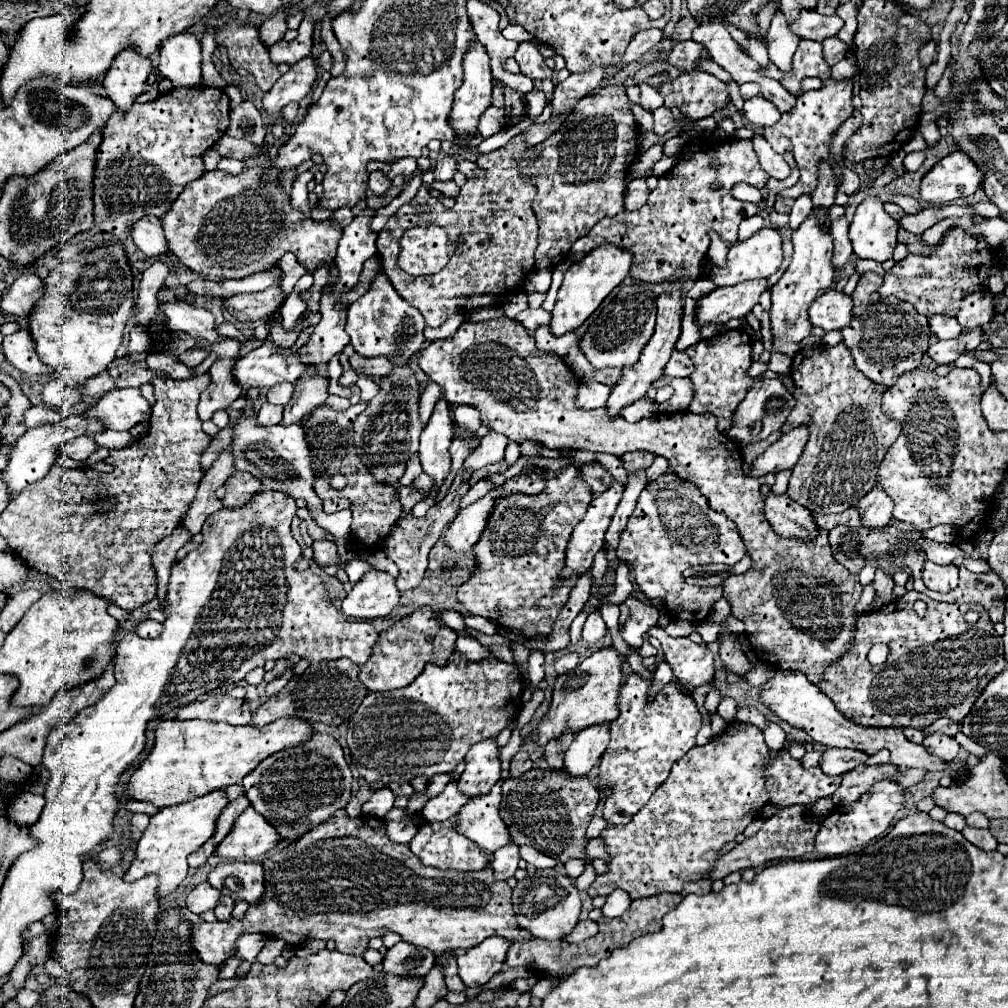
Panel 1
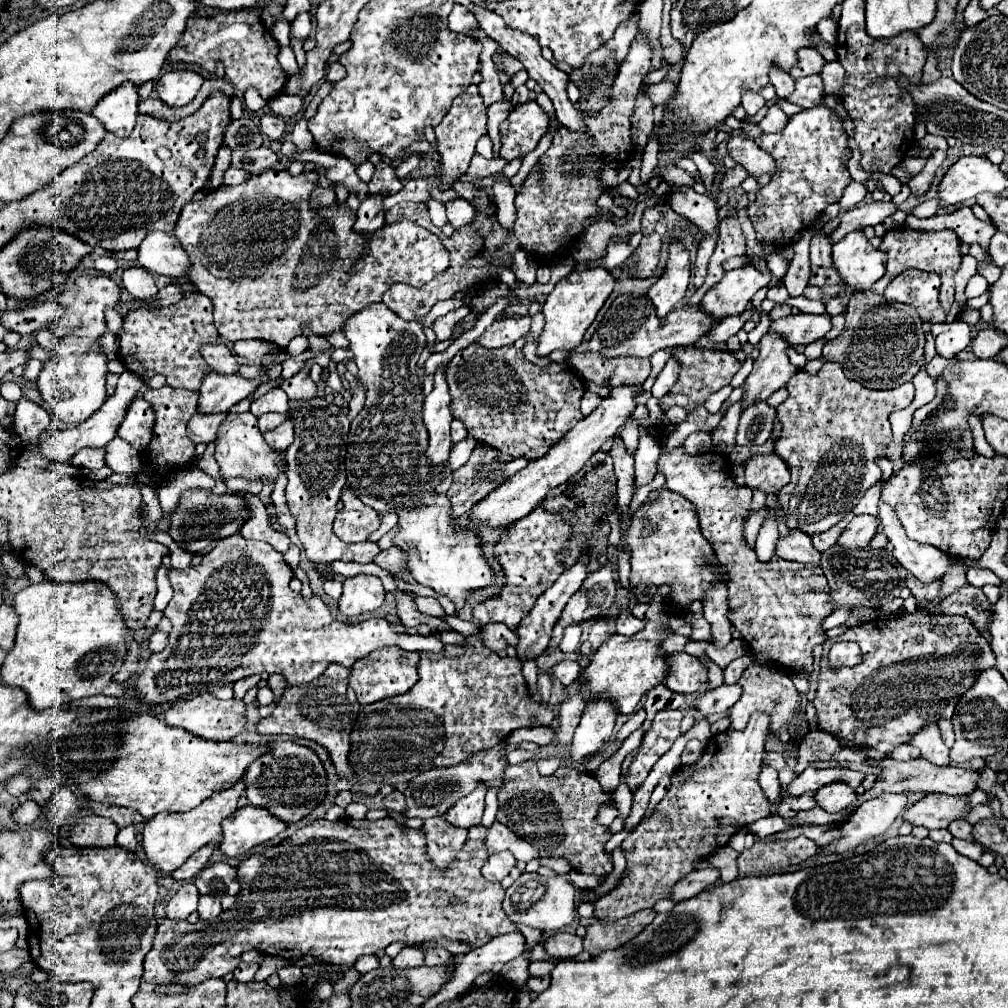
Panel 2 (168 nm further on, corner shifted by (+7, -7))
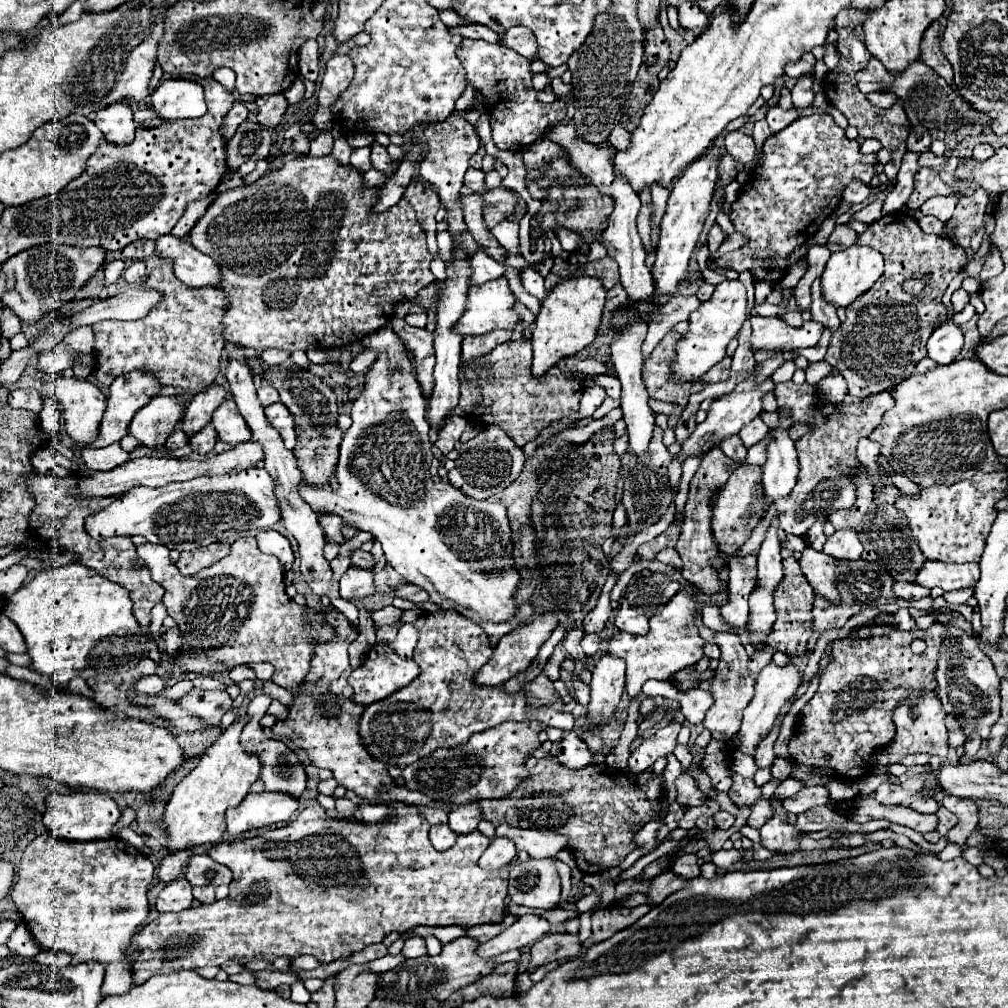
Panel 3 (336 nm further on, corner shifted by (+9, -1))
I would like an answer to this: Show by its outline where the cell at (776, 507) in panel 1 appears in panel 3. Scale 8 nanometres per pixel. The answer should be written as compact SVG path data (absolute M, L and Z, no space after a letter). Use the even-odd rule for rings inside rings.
M806 547L802 551L800 567L802 567L804 577L808 579L808 583L816 595L828 599L834 605L842 603L842 597L836 587L836 561L834 561L834 557L818 553L812 547Z

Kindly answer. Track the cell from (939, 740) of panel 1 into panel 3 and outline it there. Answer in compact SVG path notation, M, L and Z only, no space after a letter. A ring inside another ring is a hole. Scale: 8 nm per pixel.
M912 691L908 693L898 707L894 709L894 723L896 723L896 737L886 747L888 763L900 763L902 757L910 753L928 753L928 755L948 755L948 729L944 725L946 711L936 695L936 691Z

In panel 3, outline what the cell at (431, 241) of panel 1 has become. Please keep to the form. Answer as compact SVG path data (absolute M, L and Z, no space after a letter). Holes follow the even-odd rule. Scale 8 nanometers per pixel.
M332 155L294 157L294 159L286 161L282 169L260 177L252 185L244 185L240 189L230 189L230 191L220 193L218 199L208 207L204 217L198 219L198 223L194 225L194 229L190 231L188 237L190 237L190 243L198 251L214 257L214 261L218 261L218 265L222 269L222 291L230 297L230 309L226 311L226 339L230 343L250 347L256 351L264 351L264 349L272 349L272 347L288 349L288 351L306 351L308 347L316 347L316 349L338 347L338 349L342 349L342 347L358 343L366 335L386 327L390 323L390 319L394 317L396 303L414 299L420 289L424 289L432 281L436 281L430 271L432 255L426 247L426 233L422 231L412 205L408 201L398 201L398 205L394 205L386 213L374 213L372 207L378 203L378 197L380 197L380 185L366 187L364 173L356 171L352 165L342 165Z

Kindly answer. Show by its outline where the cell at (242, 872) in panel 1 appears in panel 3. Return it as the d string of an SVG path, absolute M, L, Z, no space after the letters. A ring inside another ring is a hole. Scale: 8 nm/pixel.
M194 855L186 867L184 877L190 885L228 885L232 881L232 873L228 867L216 863L208 855Z

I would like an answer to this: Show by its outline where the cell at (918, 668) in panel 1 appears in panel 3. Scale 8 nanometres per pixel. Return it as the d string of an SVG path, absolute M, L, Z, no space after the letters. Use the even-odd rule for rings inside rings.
M936 623L926 631L922 629L900 631L892 625L864 625L856 629L850 637L842 641L834 641L832 659L820 673L818 691L798 713L798 723L796 723L798 735L792 735L788 743L792 761L798 765L808 765L808 767L820 767L820 769L826 767L846 779L858 779L866 775L870 767L864 767L864 765L870 763L872 755L880 747L886 747L894 739L894 721L892 721L894 705L898 705L898 701L906 693L910 693L910 689L936 689L934 669L940 657L942 633L946 633L946 625L942 623ZM914 639L922 639L926 643L924 653L920 655L912 653L910 643Z

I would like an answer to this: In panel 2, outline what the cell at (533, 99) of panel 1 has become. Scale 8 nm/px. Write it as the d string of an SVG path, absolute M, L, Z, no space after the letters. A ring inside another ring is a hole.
M536 101L516 105L510 111L508 119L500 125L500 133L504 137L500 157L510 161L514 157L530 153L540 141L540 137L546 133L546 129L548 113Z

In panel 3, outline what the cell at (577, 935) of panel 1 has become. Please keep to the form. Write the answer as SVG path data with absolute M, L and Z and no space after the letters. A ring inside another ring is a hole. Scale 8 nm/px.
M548 933L540 941L536 941L530 947L530 965L526 971L534 971L540 965L546 965L550 961L558 961L564 957L576 957L580 953L582 945L578 941L578 935L570 933Z

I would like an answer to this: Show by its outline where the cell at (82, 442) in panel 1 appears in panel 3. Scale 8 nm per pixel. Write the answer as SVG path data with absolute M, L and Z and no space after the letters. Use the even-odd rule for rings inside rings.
M112 443L112 445L102 447L102 449L84 447L82 449L82 459L84 459L86 467L90 467L90 469L110 471L110 469L116 469L118 465L124 465L126 461L130 461L130 453L126 453L120 447L120 443Z

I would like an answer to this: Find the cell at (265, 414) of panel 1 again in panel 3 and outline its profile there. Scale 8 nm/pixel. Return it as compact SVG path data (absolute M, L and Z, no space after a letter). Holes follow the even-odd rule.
M274 403L274 405L266 407L266 417L268 417L270 425L276 427L278 433L282 435L286 447L288 447L288 449L294 449L294 445L296 445L294 419L292 419L290 411L286 409L286 405L282 405L282 403Z

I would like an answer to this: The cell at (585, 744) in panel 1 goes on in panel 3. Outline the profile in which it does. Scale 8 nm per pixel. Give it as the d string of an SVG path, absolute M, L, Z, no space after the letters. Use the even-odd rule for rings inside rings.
M608 651L598 659L590 683L592 701L588 705L588 717L592 719L592 725L602 725L612 719L624 691L624 669L626 663Z

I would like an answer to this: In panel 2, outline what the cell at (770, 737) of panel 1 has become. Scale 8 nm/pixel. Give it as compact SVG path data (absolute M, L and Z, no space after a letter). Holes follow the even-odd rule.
M764 765L760 771L760 777L758 777L758 783L764 789L764 793L768 795L768 801L772 803L772 811L774 811L774 805L776 805L776 799L780 799L780 787L782 787L778 781L778 771L770 765Z

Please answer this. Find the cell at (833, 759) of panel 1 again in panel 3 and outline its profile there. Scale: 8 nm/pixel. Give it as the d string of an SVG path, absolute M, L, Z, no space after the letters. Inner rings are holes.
M786 779L786 781L782 781L778 787L776 787L776 791L774 791L774 795L772 797L776 797L776 799L786 799L786 797L792 797L794 793L798 793L798 789L802 789L802 783L800 781L796 781L796 779Z

